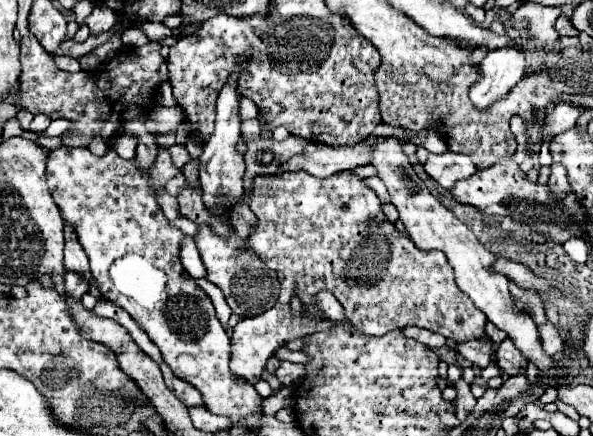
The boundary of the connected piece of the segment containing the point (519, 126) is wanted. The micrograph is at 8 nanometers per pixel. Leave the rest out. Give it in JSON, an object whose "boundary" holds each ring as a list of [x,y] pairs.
{"boundary":[[[513,116],[510,120],[510,129],[517,141],[517,149],[514,154],[515,162],[521,165],[527,151],[526,124],[521,117]]]}

